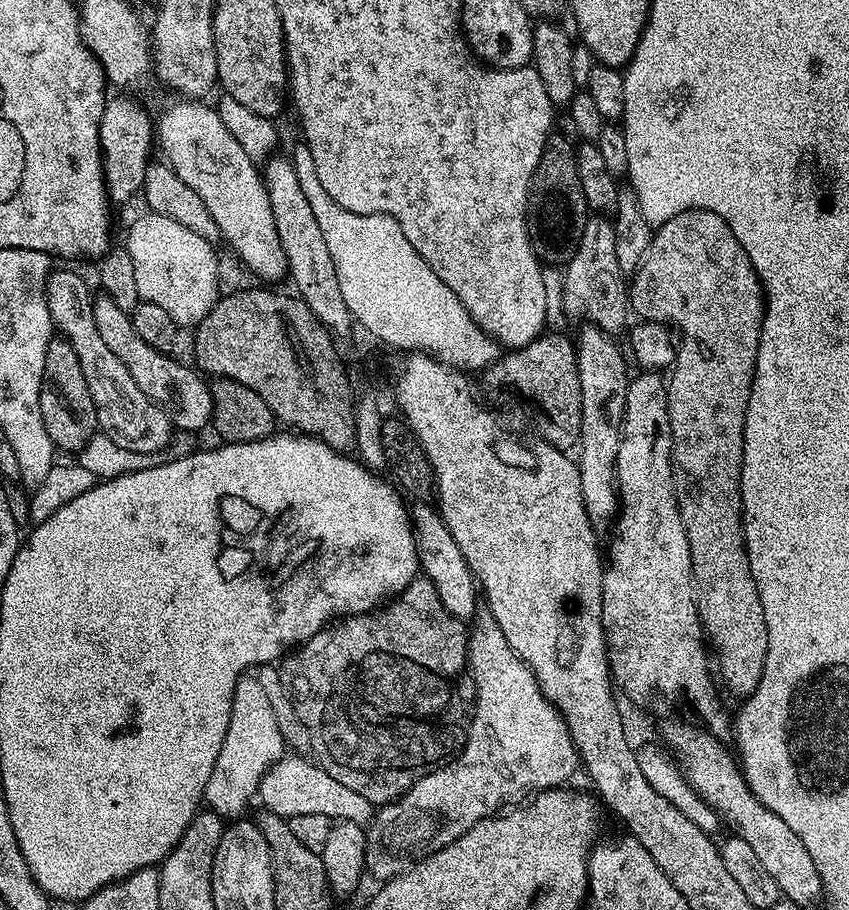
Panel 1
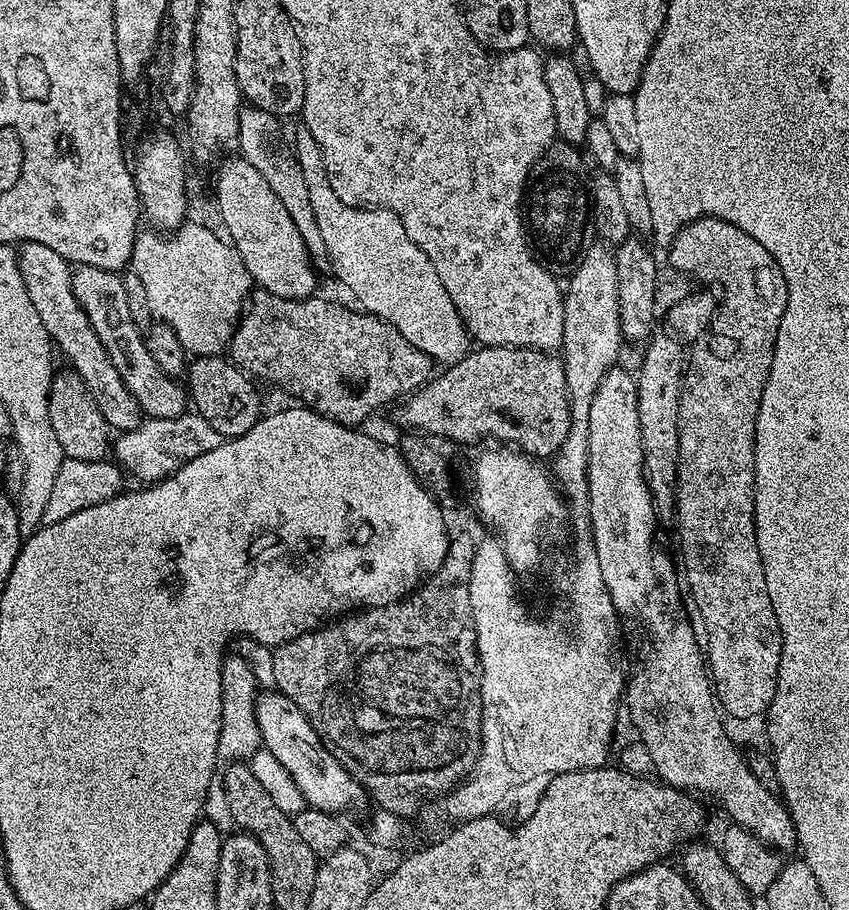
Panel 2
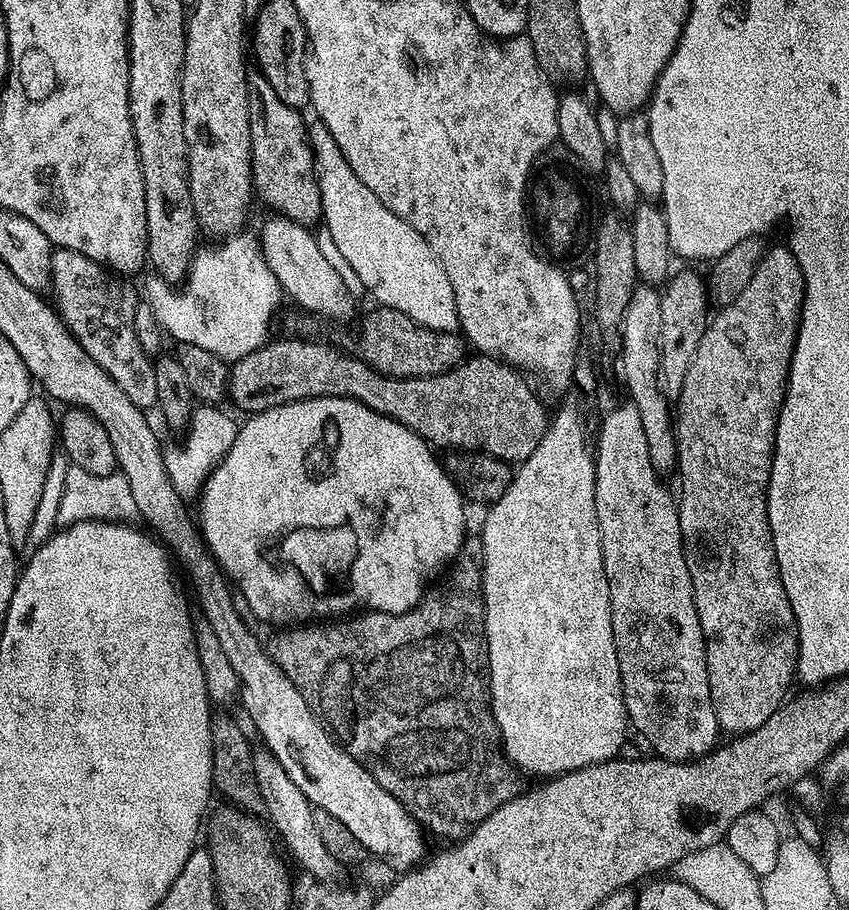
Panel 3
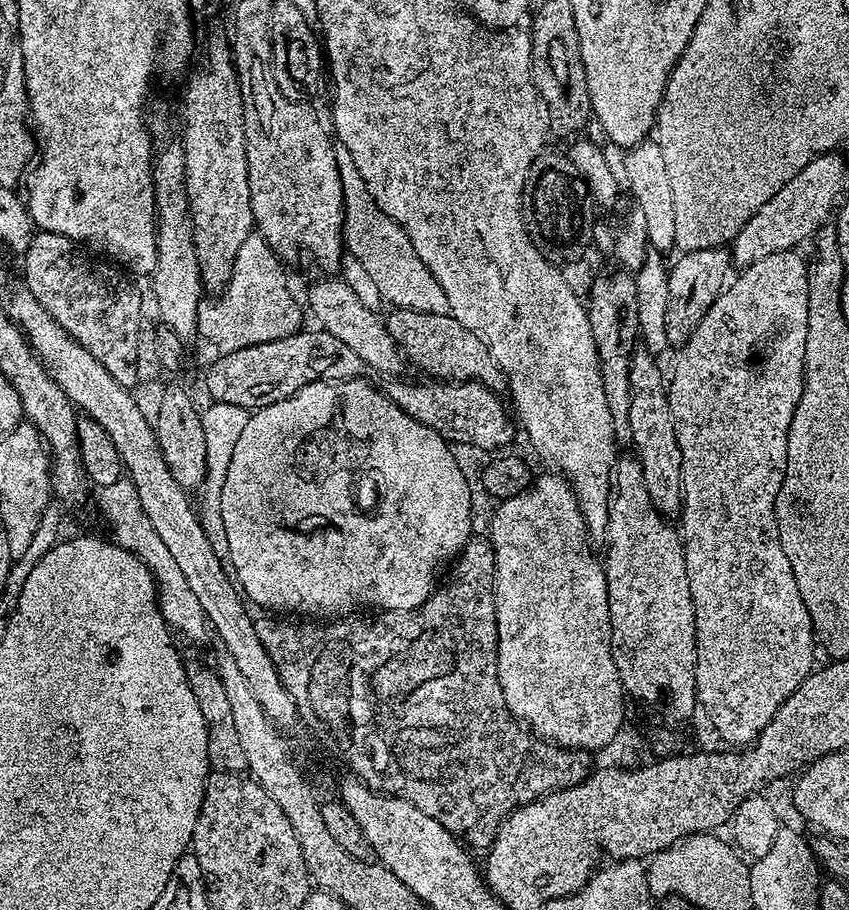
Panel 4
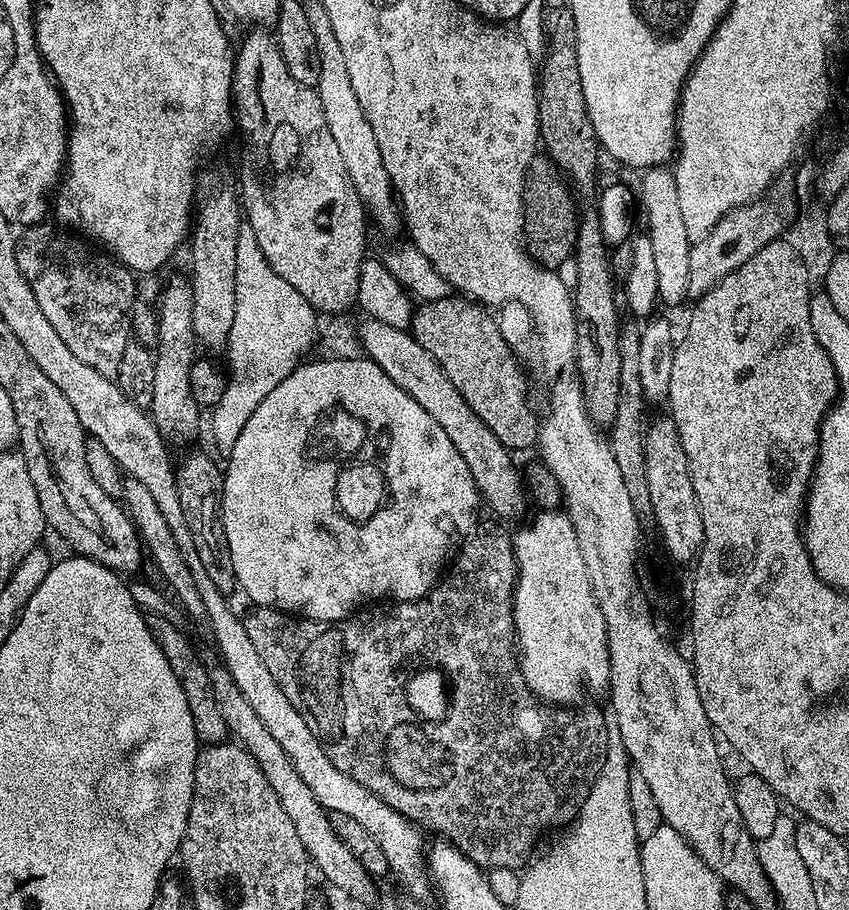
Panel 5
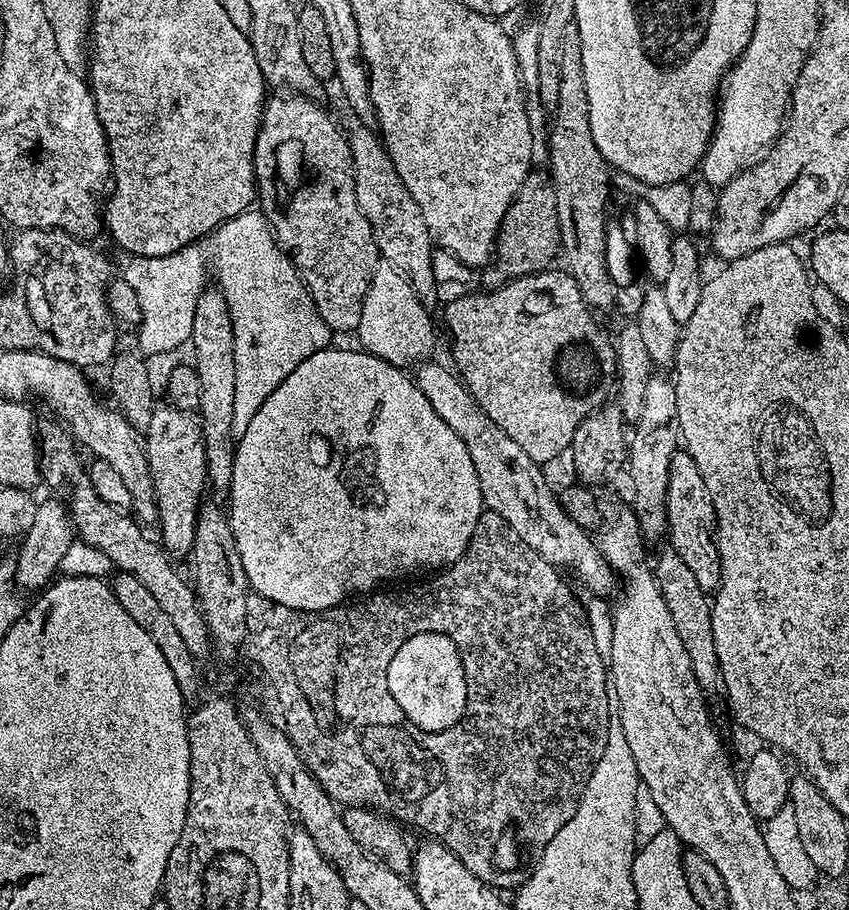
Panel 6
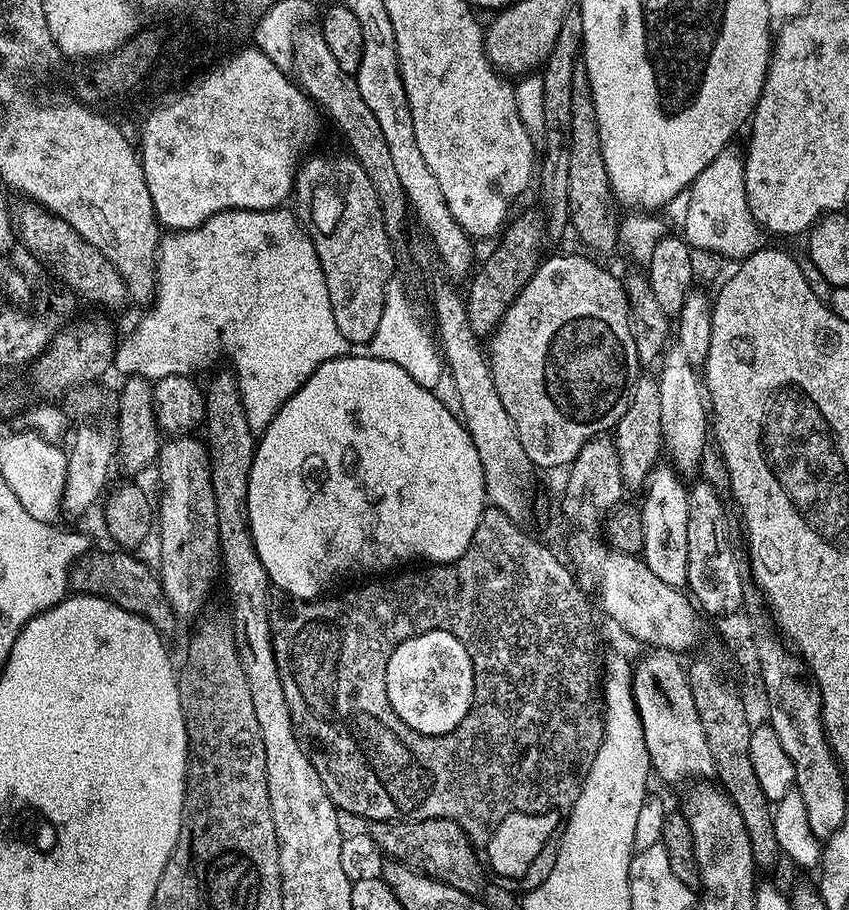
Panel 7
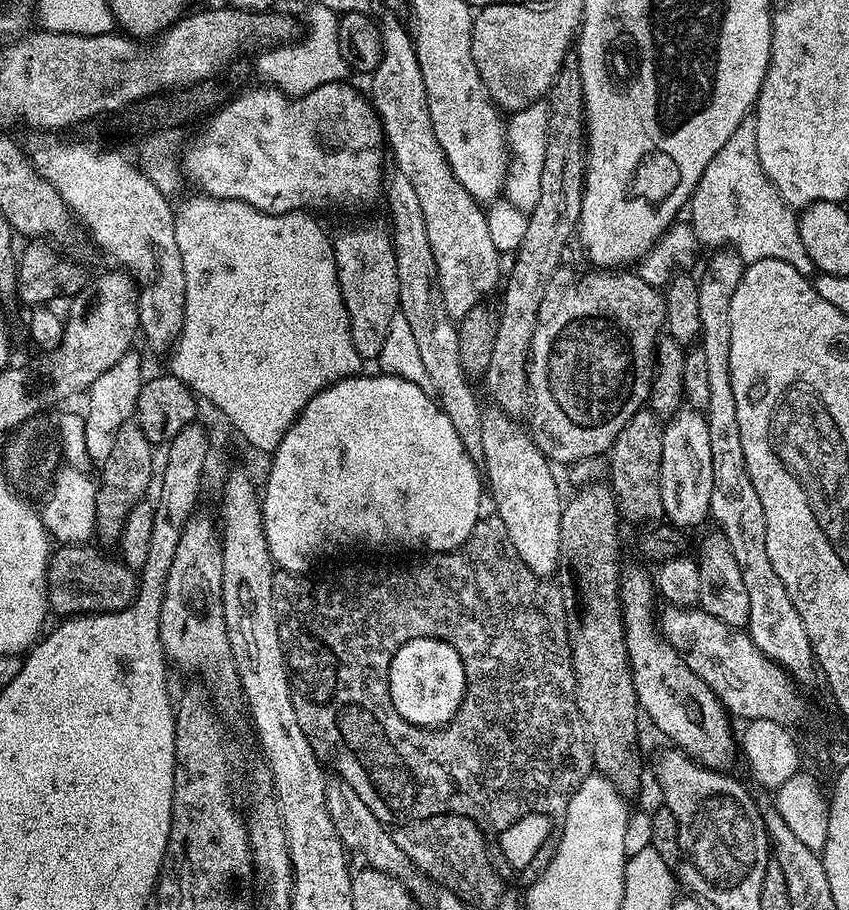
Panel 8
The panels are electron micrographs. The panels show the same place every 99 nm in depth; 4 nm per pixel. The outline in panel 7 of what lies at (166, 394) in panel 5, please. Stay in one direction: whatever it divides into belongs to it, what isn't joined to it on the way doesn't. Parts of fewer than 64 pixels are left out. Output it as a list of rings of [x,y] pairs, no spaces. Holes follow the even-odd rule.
[[[176,434],[165,439],[154,461],[156,476],[160,479],[158,575],[172,612],[181,621],[191,616],[199,617],[205,611],[204,603],[212,592],[212,579],[215,576],[217,579],[220,559],[218,506],[214,506],[208,446],[203,439],[195,440],[194,437],[192,434]]]

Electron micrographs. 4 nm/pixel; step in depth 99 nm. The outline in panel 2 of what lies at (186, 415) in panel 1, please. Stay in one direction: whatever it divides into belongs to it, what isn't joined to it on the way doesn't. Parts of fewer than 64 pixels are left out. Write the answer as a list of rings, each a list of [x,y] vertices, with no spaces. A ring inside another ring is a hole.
[[[80,266],[73,271],[72,289],[74,298],[78,298],[82,310],[86,310],[86,318],[90,318],[90,326],[94,326],[94,334],[98,334],[102,346],[122,374],[126,390],[134,394],[141,413],[154,420],[185,415],[190,404],[185,385],[158,370],[154,358],[150,358],[150,350],[146,350],[144,345],[144,332],[136,325],[134,318],[130,318],[123,275],[94,266]]]

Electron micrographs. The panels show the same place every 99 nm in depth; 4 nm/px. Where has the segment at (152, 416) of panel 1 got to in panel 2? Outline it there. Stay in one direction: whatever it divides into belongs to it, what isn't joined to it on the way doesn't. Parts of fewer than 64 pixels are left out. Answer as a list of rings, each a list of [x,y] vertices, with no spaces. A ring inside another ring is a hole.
[[[42,242],[21,243],[18,259],[22,282],[26,282],[26,294],[30,294],[30,302],[34,302],[34,310],[38,310],[42,326],[46,326],[46,334],[59,355],[61,352],[72,363],[69,364],[71,371],[77,372],[82,382],[86,382],[90,394],[94,394],[94,402],[98,402],[98,410],[102,410],[102,418],[106,418],[109,429],[121,433],[140,427],[142,413],[134,394],[126,390],[126,382],[122,382],[122,374],[114,366],[98,334],[94,334],[94,326],[90,326],[86,310],[82,310],[78,298],[74,298],[73,265],[64,260],[62,254],[50,250],[50,246],[42,246]]]

